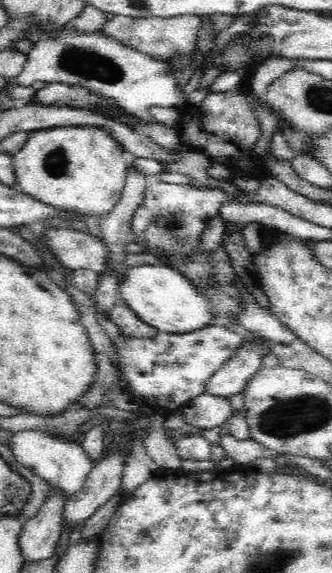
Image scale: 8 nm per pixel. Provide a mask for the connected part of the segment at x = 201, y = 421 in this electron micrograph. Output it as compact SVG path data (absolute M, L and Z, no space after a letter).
M204 393L187 401L179 412L191 428L215 431L232 415L232 405L228 397Z

